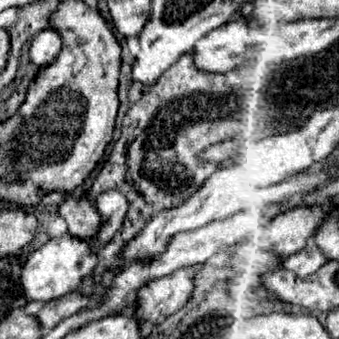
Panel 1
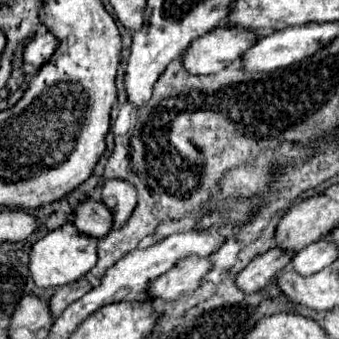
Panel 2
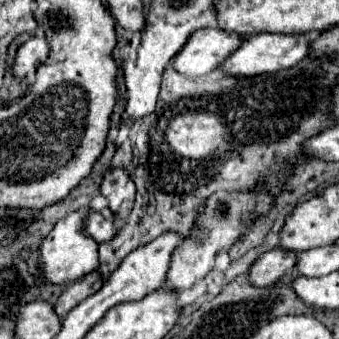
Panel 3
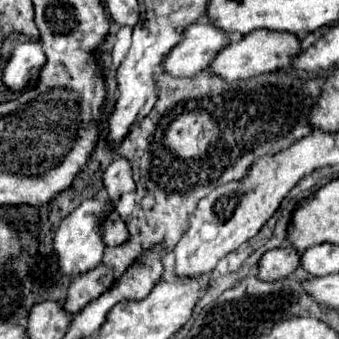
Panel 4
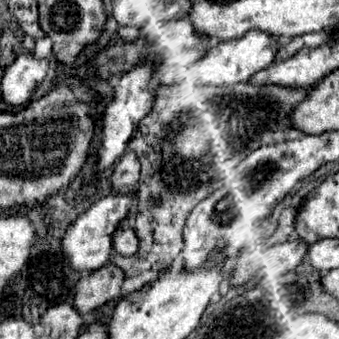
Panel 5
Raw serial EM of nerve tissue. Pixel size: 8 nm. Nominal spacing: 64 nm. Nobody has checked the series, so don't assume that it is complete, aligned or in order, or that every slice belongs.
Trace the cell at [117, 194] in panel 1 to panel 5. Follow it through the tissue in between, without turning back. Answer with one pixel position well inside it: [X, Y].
[126, 173]

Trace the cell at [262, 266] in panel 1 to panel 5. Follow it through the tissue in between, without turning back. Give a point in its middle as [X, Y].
[288, 256]

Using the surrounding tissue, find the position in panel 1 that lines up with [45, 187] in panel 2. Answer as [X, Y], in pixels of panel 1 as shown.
[47, 190]

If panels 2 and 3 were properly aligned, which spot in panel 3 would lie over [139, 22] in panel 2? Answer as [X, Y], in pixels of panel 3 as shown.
[139, 24]

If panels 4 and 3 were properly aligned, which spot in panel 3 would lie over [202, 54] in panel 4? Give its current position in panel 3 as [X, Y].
[199, 57]

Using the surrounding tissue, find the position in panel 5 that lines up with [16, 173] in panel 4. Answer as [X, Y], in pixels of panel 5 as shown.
[16, 182]

